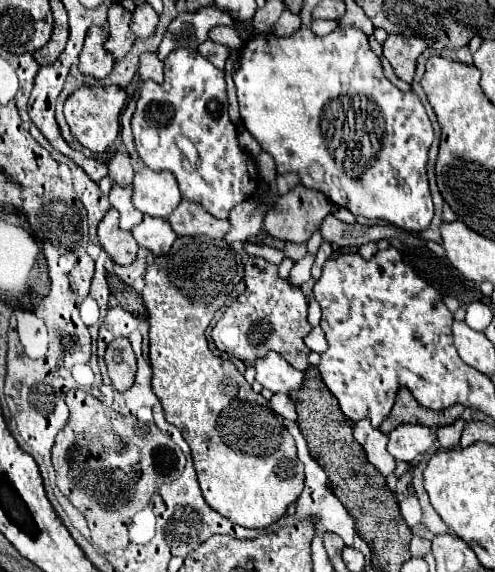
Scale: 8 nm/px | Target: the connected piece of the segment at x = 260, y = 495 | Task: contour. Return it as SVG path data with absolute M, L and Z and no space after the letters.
M207 235L177 237L173 249L163 257L155 257L155 263L147 267L143 301L147 305L149 323L151 387L163 405L165 419L181 429L183 439L191 447L191 457L205 501L233 523L261 529L283 517L287 507L301 495L303 465L297 461L295 439L287 431L283 417L271 409L271 403L265 397L251 389L231 361L215 357L207 347L205 329L217 309L227 303L241 279L243 259L233 245Z

